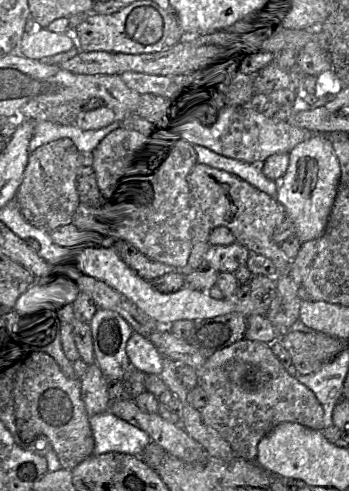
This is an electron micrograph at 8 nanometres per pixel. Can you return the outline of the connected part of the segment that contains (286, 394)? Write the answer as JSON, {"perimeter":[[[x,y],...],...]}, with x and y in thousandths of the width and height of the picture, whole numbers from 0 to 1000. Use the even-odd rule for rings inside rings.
{"perimeter":[[[696,688],[659,705],[639,709],[596,727],[570,752],[567,784],[593,802],[593,821],[573,835],[582,857],[616,874],[662,908],[676,931],[731,941],[736,931],[736,906],[748,892],[805,862],[854,862],[897,876],[926,878],[928,835],[903,802],[848,768],[834,766],[791,729],[777,711],[777,701],[745,695],[722,695]],[[656,737],[711,737],[754,752],[768,762],[768,776],[734,796],[705,796],[668,780],[648,762],[645,743]]]}

